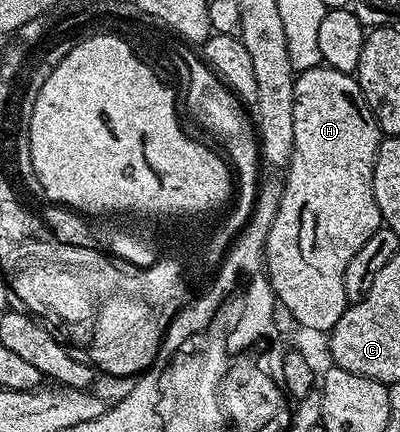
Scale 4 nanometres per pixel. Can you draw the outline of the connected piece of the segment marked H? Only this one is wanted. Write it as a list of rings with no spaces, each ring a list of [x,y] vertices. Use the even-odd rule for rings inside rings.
[[[320,65],[315,68],[307,69],[300,72],[293,80],[293,152],[289,158],[289,165],[283,175],[285,188],[282,193],[282,200],[279,201],[278,211],[273,216],[273,223],[269,231],[265,234],[265,267],[264,272],[268,276],[270,288],[273,290],[276,302],[285,307],[291,317],[300,325],[308,328],[319,329],[326,333],[332,331],[333,327],[343,317],[346,309],[345,290],[343,289],[343,277],[347,273],[347,264],[350,263],[351,257],[359,253],[363,241],[371,237],[383,226],[379,205],[375,205],[375,193],[373,192],[373,170],[377,160],[377,146],[380,145],[383,136],[381,127],[375,121],[371,109],[361,92],[361,86],[357,84],[356,78],[352,74],[344,71],[337,71],[333,67]]]

